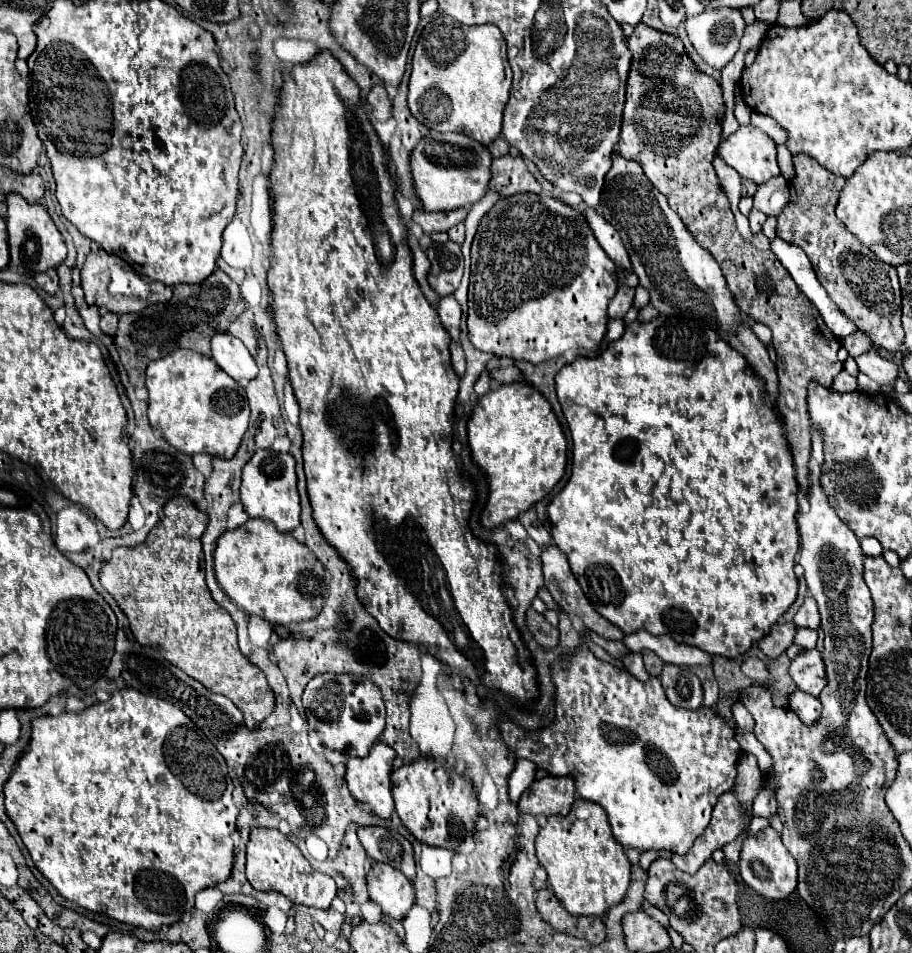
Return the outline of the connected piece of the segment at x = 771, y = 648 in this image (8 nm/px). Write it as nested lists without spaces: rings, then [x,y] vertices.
[[[778,621],[770,635],[762,637],[758,641],[758,647],[762,649],[762,653],[770,659],[782,655],[786,651],[786,647],[792,645],[792,639],[794,639],[794,633],[796,633],[796,625],[794,623],[788,623],[788,621]]]

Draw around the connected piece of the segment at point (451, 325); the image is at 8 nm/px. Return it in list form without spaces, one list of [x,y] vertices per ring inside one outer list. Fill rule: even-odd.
[[[452,295],[442,297],[440,303],[436,305],[436,311],[438,311],[438,317],[440,317],[442,325],[450,333],[450,337],[454,341],[458,341],[460,339],[460,317],[462,317],[462,309],[460,309],[458,301]]]

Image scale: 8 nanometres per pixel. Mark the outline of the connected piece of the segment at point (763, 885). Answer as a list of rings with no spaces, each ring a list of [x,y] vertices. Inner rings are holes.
[[[766,827],[744,841],[738,869],[746,885],[750,885],[756,893],[764,895],[766,899],[786,899],[796,891],[796,885],[798,885],[796,861],[788,853],[788,849],[782,845],[780,835],[772,827]]]

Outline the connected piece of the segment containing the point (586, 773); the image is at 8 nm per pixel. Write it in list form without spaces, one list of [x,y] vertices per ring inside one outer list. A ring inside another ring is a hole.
[[[582,647],[580,651],[576,651],[572,657],[566,657],[558,663],[552,665],[552,681],[556,685],[556,721],[552,723],[552,727],[546,727],[544,731],[534,731],[534,733],[528,733],[520,727],[516,727],[514,723],[508,721],[508,717],[502,717],[502,723],[500,723],[500,731],[502,731],[502,737],[504,741],[508,743],[510,749],[514,749],[514,753],[518,757],[526,757],[530,761],[534,761],[538,765],[538,769],[546,769],[548,773],[552,775],[574,775],[576,777],[576,789],[578,793],[584,797],[584,799],[590,799],[592,803],[598,803],[606,813],[608,813],[608,821],[612,825],[612,833],[616,837],[616,841],[624,847],[634,847],[638,851],[648,851],[648,849],[666,849],[666,851],[672,851],[672,853],[678,853],[678,855],[686,855],[692,847],[692,843],[696,841],[696,837],[702,835],[702,831],[706,829],[706,825],[710,823],[710,815],[712,815],[712,809],[714,805],[718,803],[720,795],[724,795],[728,789],[732,789],[734,785],[734,777],[736,777],[736,761],[740,759],[742,755],[742,749],[734,737],[734,729],[726,723],[726,719],[722,719],[718,713],[714,713],[714,709],[708,709],[708,707],[700,707],[696,711],[692,709],[682,709],[682,707],[676,707],[668,701],[662,685],[660,685],[660,679],[658,677],[650,677],[648,681],[638,681],[636,677],[632,677],[630,673],[594,657],[594,653],[586,647]],[[570,717],[570,725],[566,727],[558,727],[560,721],[564,723],[564,719]],[[566,729],[578,729],[574,731],[574,735],[566,737],[566,753],[562,755],[562,735],[560,731],[566,731]]]

